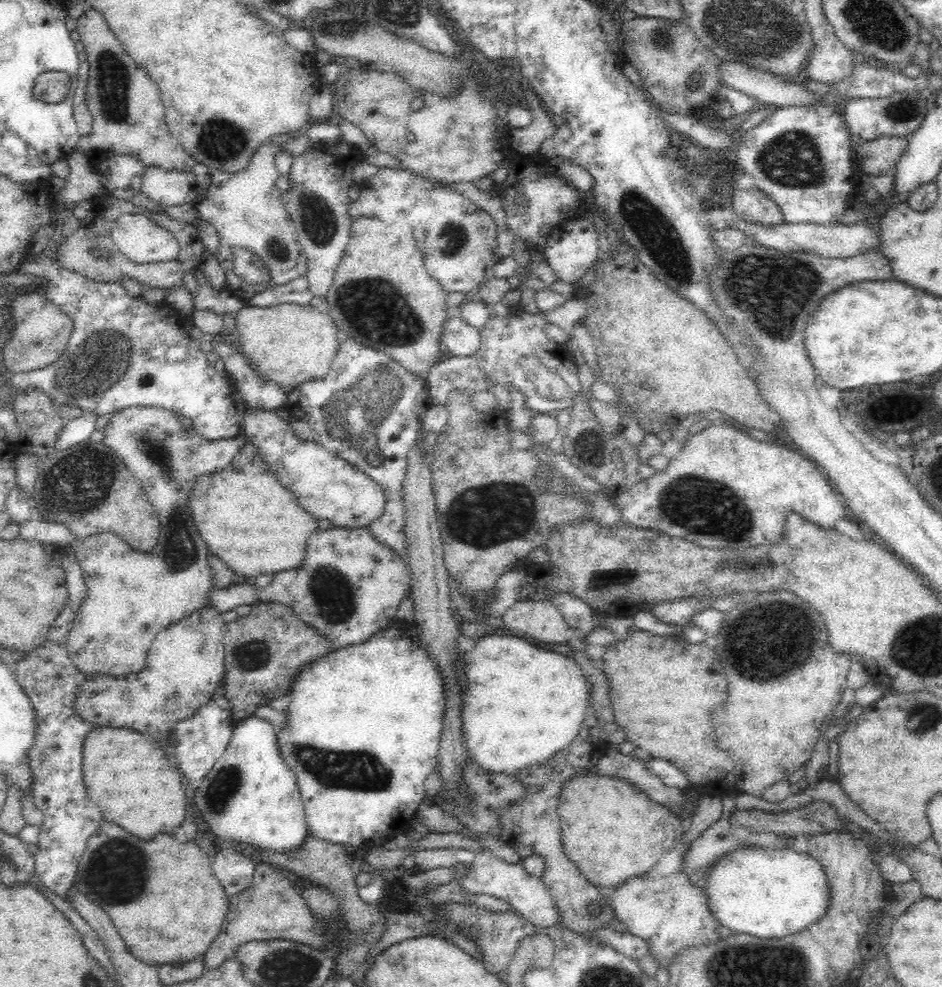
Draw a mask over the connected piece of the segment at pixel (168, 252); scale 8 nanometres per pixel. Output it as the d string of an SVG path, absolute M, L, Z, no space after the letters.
M123 214L111 232L116 248L142 266L162 265L179 255L176 237L144 215Z

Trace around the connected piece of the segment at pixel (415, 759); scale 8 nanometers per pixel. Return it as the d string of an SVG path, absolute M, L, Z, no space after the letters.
M408 626L406 630L388 628L388 630L378 631L362 644L351 644L330 651L302 667L293 682L293 687L289 690L290 703L286 710L288 720L283 730L277 729L277 745L284 762L297 776L305 808L307 832L315 838L335 844L348 844L352 847L378 846L398 835L403 835L412 827L416 812L426 796L424 781L437 766L437 752L445 711L445 684L436 661L429 655L428 649L421 640L412 636L410 630L414 628L412 626Z

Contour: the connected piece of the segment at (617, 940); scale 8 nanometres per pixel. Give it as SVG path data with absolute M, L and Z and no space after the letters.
M606 927L605 929L598 929L593 936L630 960L639 962L648 955L650 942L643 941L630 932L621 934L612 930L612 927Z

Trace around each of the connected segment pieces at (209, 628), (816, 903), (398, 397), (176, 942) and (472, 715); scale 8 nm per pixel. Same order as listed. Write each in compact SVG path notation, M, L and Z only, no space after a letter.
M206 606L188 620L161 630L148 651L144 668L124 676L90 675L75 700L75 709L90 726L128 728L172 746L172 726L192 716L223 686L224 627L221 612Z
M762 846L736 850L706 872L706 878L708 888L705 894L708 896L709 909L721 926L730 928L734 933L746 933L760 939L779 939L805 931L805 928L823 919L832 900L826 873L819 862L809 854L794 852L790 846L783 850Z
M350 337L340 341L330 373L320 380L296 386L287 394L284 406L289 409L292 420L310 424L315 430L317 443L351 462L380 486L386 495L384 510L366 527L370 529L372 538L400 555L409 568L402 486L407 471L407 456L423 426L424 414L433 405L428 382L374 348L362 346Z
M102 822L98 832L88 840L85 852L80 860L74 886L76 886L76 889L78 889L80 893L86 895L92 902L95 902L102 910L108 913L118 934L122 937L129 951L137 960L155 966L164 963L186 962L202 958L203 954L207 952L208 947L214 942L214 939L221 931L224 918L226 918L226 912L229 911L230 906L230 900L228 895L224 893L224 887L220 885L220 882L218 882L218 880L214 878L214 874L212 874L208 856L206 856L204 852L200 852L194 842L178 844L172 836L166 836L166 834L156 834L152 840L140 840L140 838L128 834L124 828L120 828L118 824L112 824L112 822Z
M503 631L476 638L472 651L463 657L467 676L461 710L463 743L467 754L480 768L510 775L549 761L577 738L590 707L591 686L573 656L546 650Z

